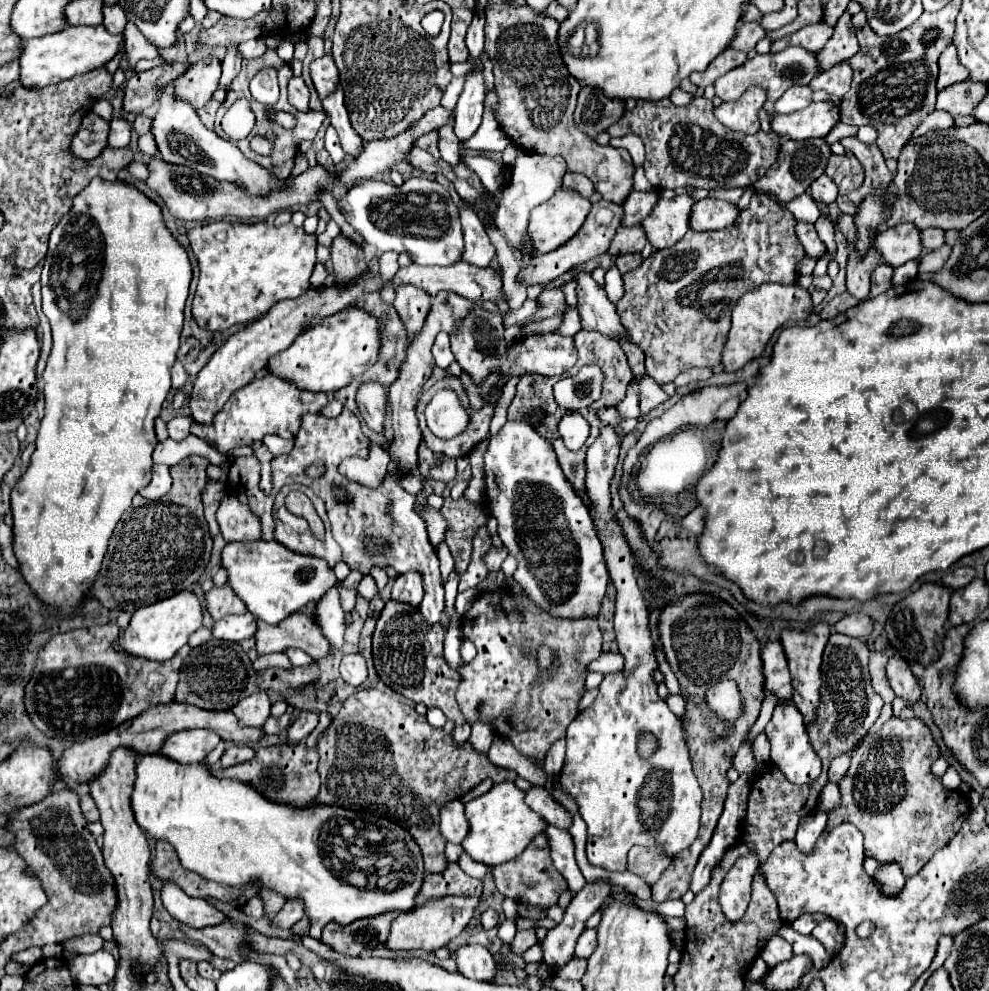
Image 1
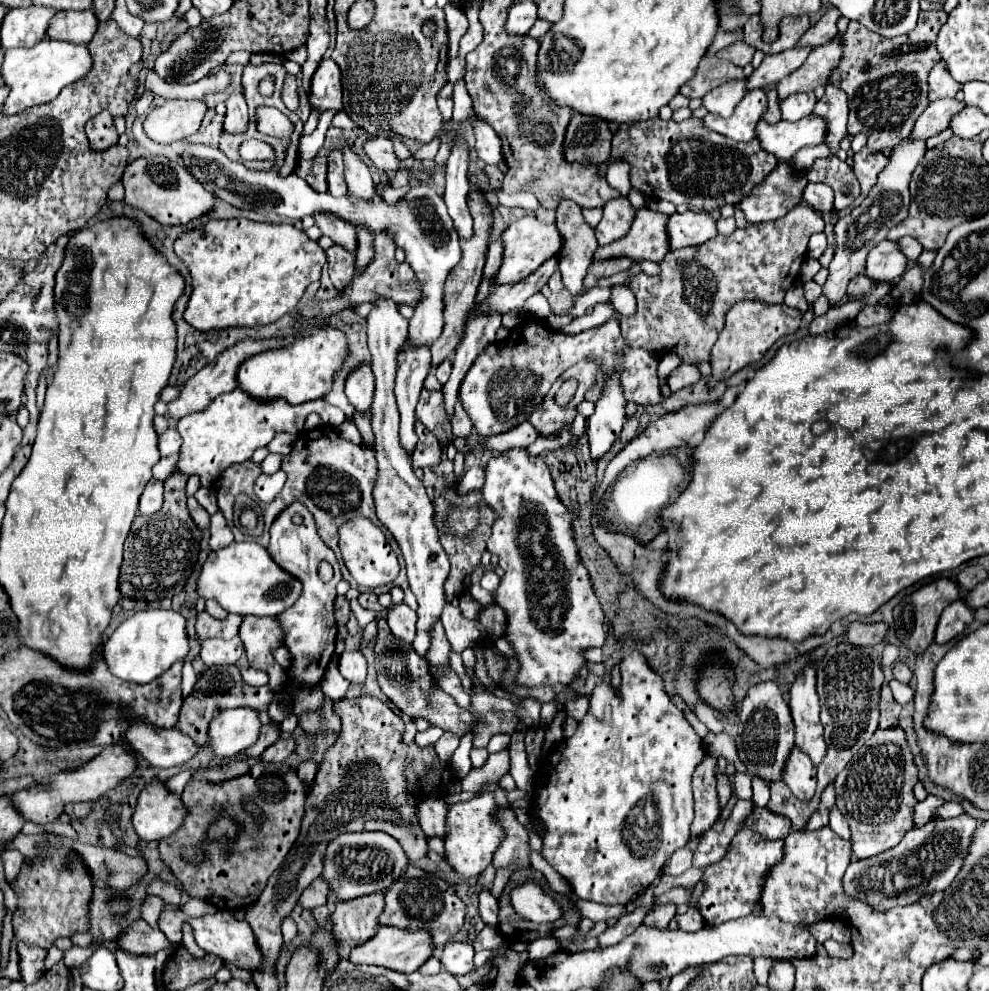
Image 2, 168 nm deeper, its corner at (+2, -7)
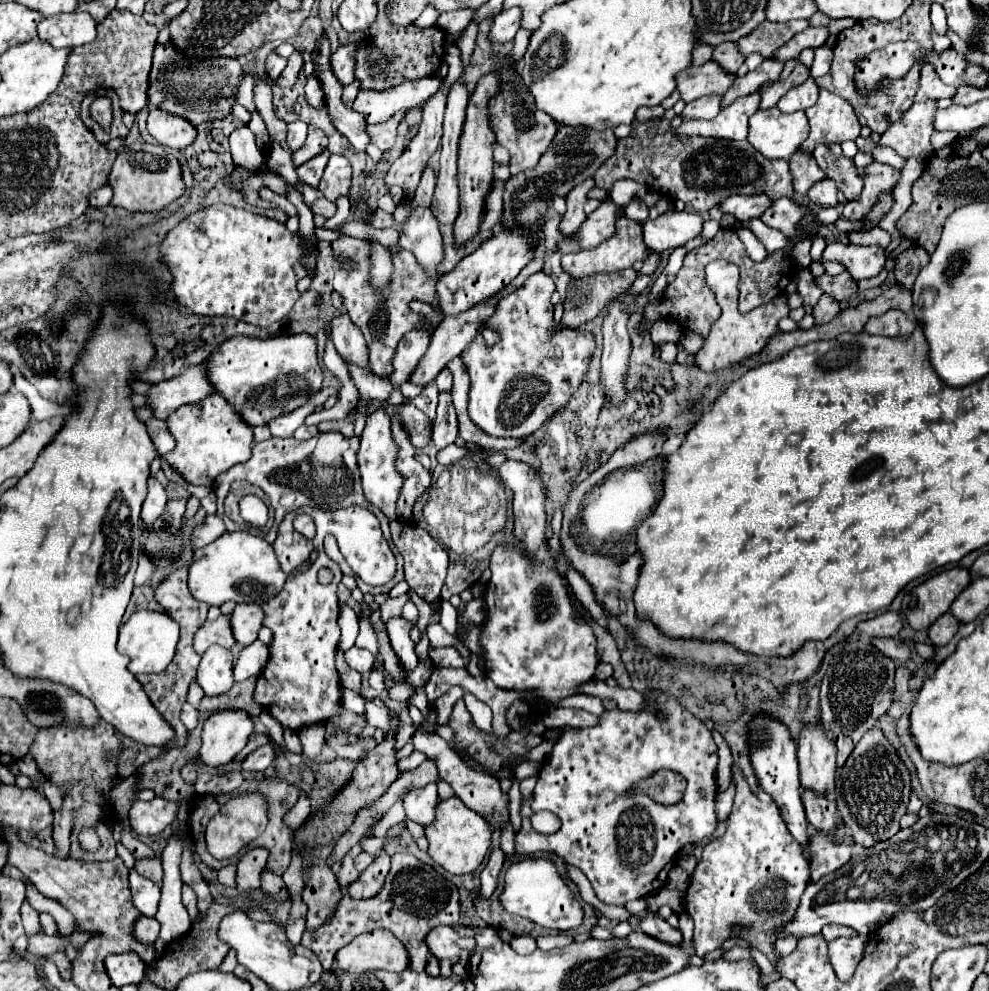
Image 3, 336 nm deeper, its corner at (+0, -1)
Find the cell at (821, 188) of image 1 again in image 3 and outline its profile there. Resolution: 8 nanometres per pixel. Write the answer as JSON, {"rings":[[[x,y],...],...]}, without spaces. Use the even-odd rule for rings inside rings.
{"rings":[[[823,178],[819,180],[819,184],[813,184],[807,192],[809,200],[813,206],[817,208],[829,208],[829,206],[837,206],[837,186],[833,180]]]}

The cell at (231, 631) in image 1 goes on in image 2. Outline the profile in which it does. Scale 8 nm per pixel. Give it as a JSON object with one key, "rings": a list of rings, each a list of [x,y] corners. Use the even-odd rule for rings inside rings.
{"rings":[[[209,638],[201,642],[201,660],[205,666],[231,666],[237,664],[243,654],[241,638],[231,638],[229,642],[221,638]]]}

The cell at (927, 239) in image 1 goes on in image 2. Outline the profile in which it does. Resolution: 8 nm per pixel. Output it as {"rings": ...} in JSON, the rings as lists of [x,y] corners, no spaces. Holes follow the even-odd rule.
{"rings":[[[899,238],[899,240],[897,240],[897,246],[899,246],[899,250],[907,256],[909,264],[915,264],[917,258],[919,258],[919,254],[923,252],[923,246],[921,246],[915,238]]]}

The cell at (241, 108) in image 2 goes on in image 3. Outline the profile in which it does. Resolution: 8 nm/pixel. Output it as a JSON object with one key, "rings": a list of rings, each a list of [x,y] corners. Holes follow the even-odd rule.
{"rings":[[[247,124],[235,128],[229,136],[229,144],[231,144],[231,154],[233,154],[233,160],[235,164],[239,164],[241,168],[245,170],[255,170],[263,156],[257,148],[257,142],[255,142],[255,134],[247,128]]]}

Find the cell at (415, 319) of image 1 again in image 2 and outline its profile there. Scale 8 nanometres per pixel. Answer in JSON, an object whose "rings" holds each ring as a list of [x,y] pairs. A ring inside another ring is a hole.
{"rings":[[[401,348],[401,362],[397,368],[397,384],[395,384],[395,398],[397,408],[401,414],[401,430],[399,430],[399,442],[405,448],[407,456],[411,458],[417,434],[415,434],[415,406],[419,400],[419,392],[423,388],[423,380],[427,372],[431,370],[431,350],[413,350],[413,354],[405,354],[405,348]]]}

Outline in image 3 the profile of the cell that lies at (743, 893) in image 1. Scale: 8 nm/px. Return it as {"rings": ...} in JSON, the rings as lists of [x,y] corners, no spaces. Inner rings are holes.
{"rings":[[[733,766],[733,774],[737,792],[727,832],[703,850],[685,892],[685,910],[695,920],[693,940],[699,958],[721,948],[729,938],[729,926],[745,924],[751,928],[743,938],[771,962],[777,962],[779,954],[773,952],[773,930],[793,918],[809,882],[809,860],[803,848],[799,848],[799,842],[787,832],[777,804],[757,800],[737,766]]]}

